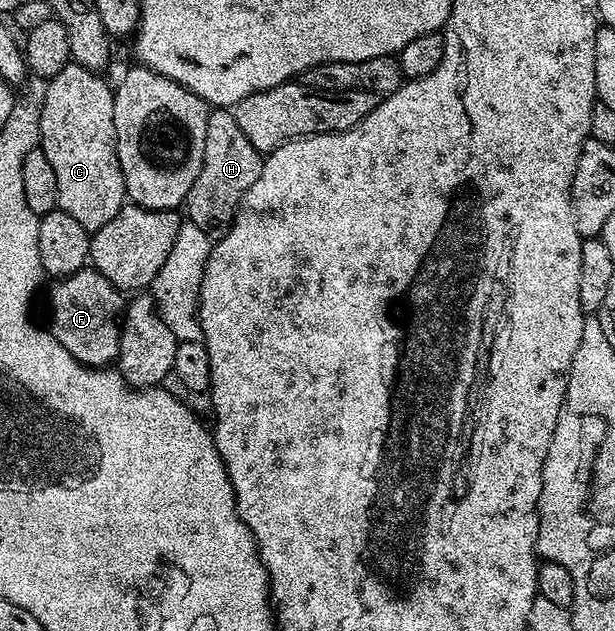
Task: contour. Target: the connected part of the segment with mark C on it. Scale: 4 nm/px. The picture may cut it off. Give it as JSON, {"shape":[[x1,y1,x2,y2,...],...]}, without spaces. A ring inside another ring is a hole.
{"shape":[[70,62,55,77,45,83,45,96,41,99,41,142,39,150,47,153,47,162,55,173,55,181,59,188,57,205,63,213,71,213,79,225,90,233,103,229,115,213,127,202,125,182,117,156,115,141,115,109,113,108,114,88,108,87,101,80,102,76,95,71,89,71,83,65]]}

